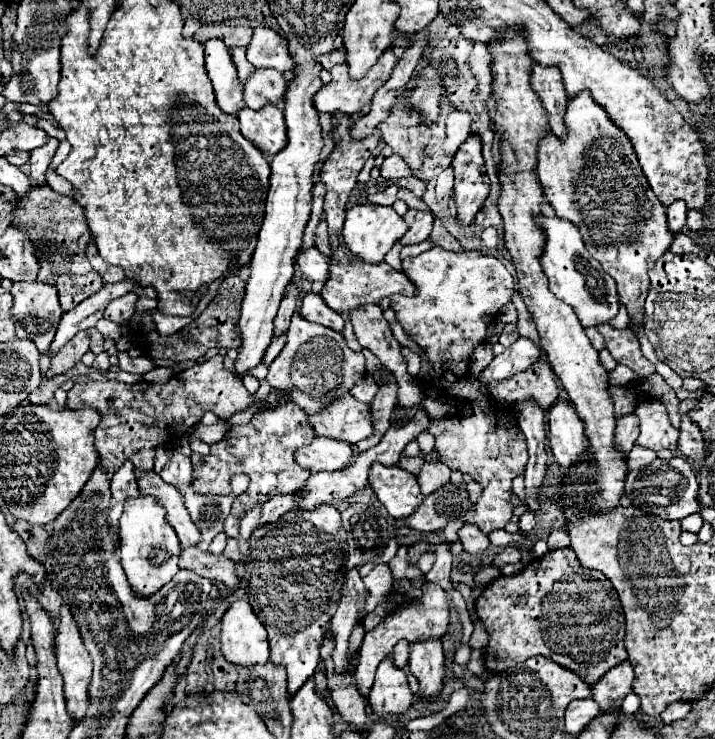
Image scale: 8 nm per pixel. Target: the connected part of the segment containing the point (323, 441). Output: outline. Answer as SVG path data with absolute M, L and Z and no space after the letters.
M314 437L310 445L296 449L296 463L310 471L336 471L350 465L352 447L346 441Z

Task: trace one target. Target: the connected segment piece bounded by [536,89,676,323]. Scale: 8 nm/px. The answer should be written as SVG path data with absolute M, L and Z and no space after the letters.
M588 89L568 99L564 125L566 125L566 139L560 139L548 131L546 137L542 137L538 143L536 175L542 183L542 191L548 203L554 207L556 215L572 221L578 227L590 255L616 281L620 303L626 305L630 319L636 319L642 323L642 315L644 315L642 307L650 289L648 269L664 255L664 251L668 251L668 247L676 237L676 233L668 229L666 207L660 205L660 201L652 193L640 169L636 151L628 141L628 135L618 125L612 123L608 113L604 113L604 107L592 101L592 95L588 93Z

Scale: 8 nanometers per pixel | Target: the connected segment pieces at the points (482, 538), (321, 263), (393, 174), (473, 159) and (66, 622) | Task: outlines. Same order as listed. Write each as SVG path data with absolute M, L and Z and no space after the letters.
M464 523L462 529L458 531L458 537L464 545L464 551L468 551L468 553L482 553L490 545L488 537L480 529L476 529L476 525Z
M310 247L306 251L300 251L298 253L298 259L296 259L298 267L300 267L300 273L308 279L308 281L320 281L320 283L326 283L328 281L328 269L330 269L330 263L328 259L316 249L316 247Z
M390 155L384 159L382 167L382 177L384 179L400 179L400 177L408 177L408 175L414 175L412 167L400 157L400 155Z
M470 135L458 149L452 159L454 167L454 203L456 203L456 219L460 225L470 225L484 205L490 181L484 177L484 159L482 159L482 143L480 137Z
M62 605L60 625L56 633L56 657L58 671L64 677L64 695L68 699L68 713L74 721L86 715L88 705L88 685L92 675L92 659L84 649L78 627L72 621L68 605Z

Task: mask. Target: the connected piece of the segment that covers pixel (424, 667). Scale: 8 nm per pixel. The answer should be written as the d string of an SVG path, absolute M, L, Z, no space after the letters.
M426 639L410 643L410 673L420 683L422 697L436 697L444 683L444 649L442 639Z

